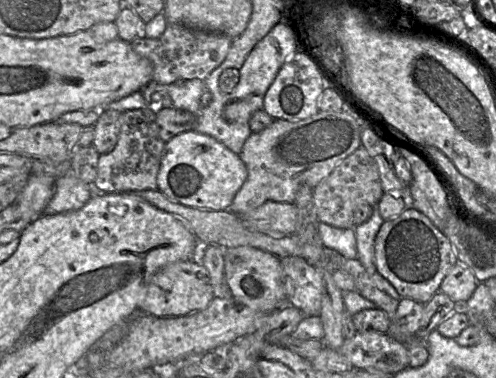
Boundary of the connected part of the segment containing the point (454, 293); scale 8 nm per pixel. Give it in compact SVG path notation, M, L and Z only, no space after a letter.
M458 262L443 279L439 291L456 304L465 304L472 296L477 284L472 271Z

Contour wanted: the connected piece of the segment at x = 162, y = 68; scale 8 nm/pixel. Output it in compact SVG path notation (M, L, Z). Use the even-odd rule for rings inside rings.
M168 22L166 30L160 37L136 39L130 44L138 55L151 62L153 66L151 82L160 86L176 81L206 78L224 61L232 39L222 34Z

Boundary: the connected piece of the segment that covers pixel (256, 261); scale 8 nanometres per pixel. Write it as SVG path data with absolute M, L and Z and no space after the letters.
M250 246L224 250L225 282L235 300L259 313L271 313L286 304L281 259L278 256Z

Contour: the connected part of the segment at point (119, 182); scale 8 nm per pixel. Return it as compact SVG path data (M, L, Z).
M156 107L130 110L121 113L120 133L116 146L111 152L101 154L98 173L94 181L95 192L116 193L157 189L157 174L165 149L158 132Z

